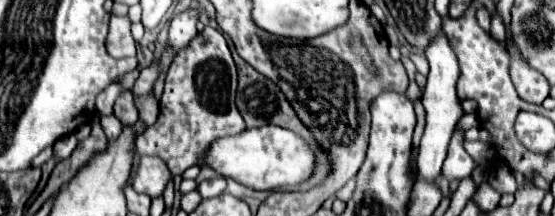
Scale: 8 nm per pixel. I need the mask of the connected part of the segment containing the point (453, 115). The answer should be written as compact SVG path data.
M440 28L436 30L436 34L432 36L428 48L424 50L428 62L430 62L430 74L428 74L428 84L424 88L422 94L422 104L426 108L426 130L420 142L420 154L418 154L418 174L428 180L428 182L436 182L436 178L440 176L444 158L448 154L448 140L452 138L452 132L458 124L458 120L464 116L458 94L456 94L456 82L460 78L460 66L456 60L456 54L448 42L446 32Z

